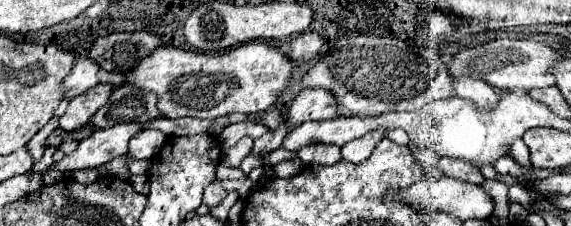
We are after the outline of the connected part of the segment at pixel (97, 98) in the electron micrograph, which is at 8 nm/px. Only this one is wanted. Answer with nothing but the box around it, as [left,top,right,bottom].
[60,84,112,132]

